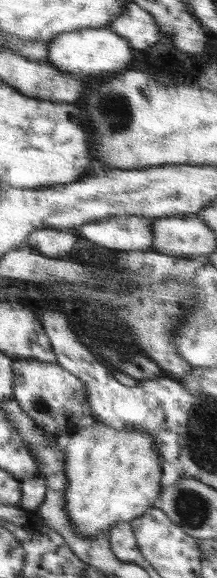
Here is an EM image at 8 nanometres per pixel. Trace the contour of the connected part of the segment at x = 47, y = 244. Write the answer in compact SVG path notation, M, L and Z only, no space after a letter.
M72 228L63 229L37 229L29 234L24 247L33 248L44 256L50 258L63 258L63 255L69 255L69 251L75 247L77 235Z

